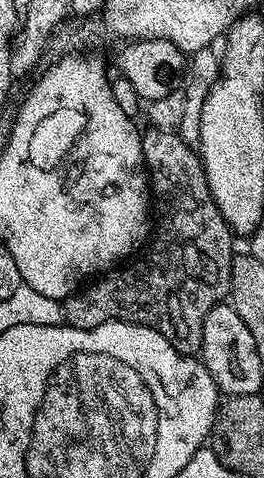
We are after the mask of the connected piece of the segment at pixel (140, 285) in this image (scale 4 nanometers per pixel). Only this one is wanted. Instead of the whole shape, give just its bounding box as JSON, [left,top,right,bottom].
[62,130,233,355]

